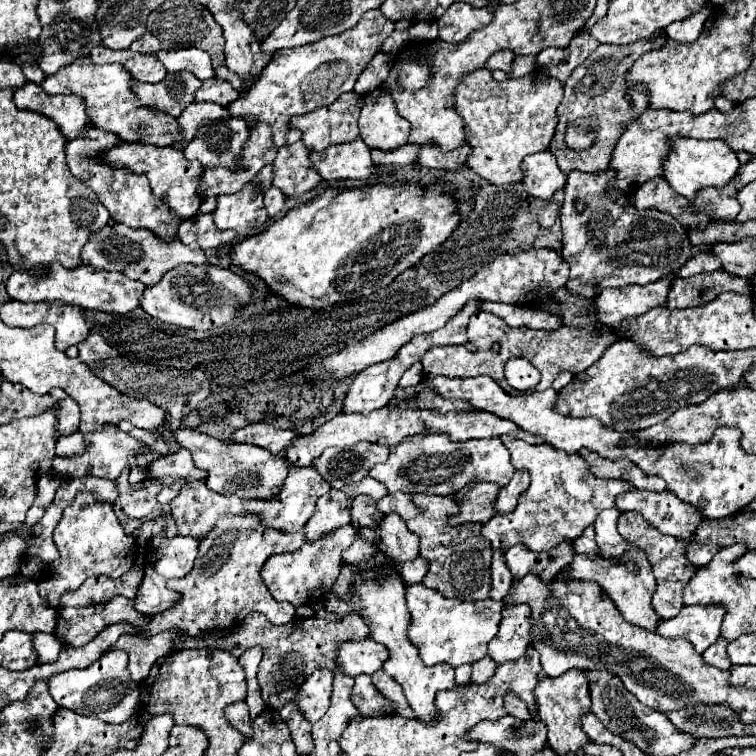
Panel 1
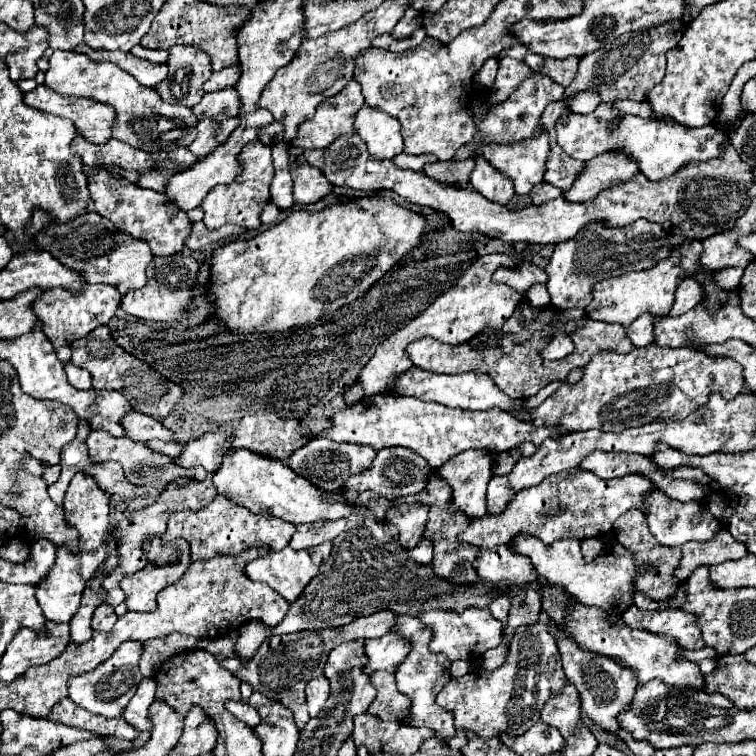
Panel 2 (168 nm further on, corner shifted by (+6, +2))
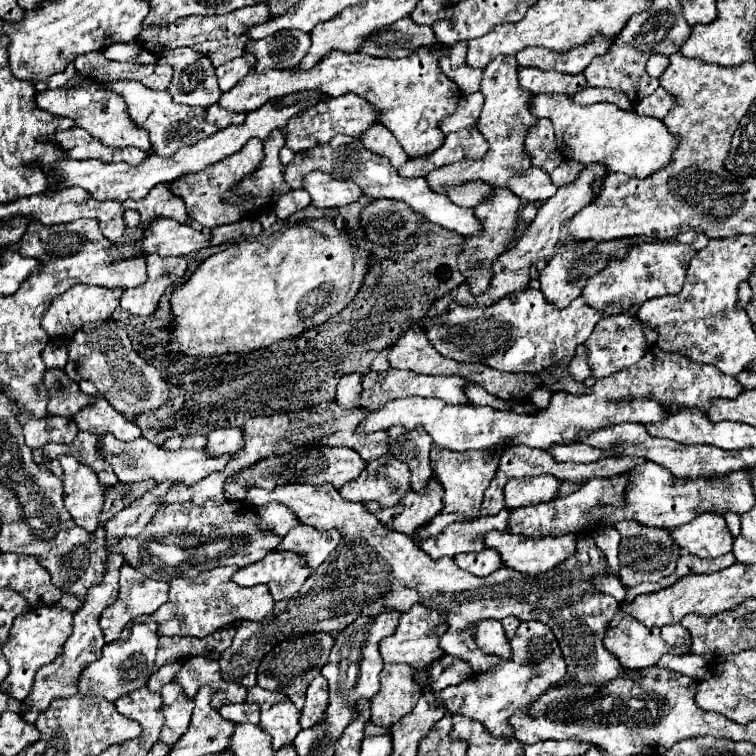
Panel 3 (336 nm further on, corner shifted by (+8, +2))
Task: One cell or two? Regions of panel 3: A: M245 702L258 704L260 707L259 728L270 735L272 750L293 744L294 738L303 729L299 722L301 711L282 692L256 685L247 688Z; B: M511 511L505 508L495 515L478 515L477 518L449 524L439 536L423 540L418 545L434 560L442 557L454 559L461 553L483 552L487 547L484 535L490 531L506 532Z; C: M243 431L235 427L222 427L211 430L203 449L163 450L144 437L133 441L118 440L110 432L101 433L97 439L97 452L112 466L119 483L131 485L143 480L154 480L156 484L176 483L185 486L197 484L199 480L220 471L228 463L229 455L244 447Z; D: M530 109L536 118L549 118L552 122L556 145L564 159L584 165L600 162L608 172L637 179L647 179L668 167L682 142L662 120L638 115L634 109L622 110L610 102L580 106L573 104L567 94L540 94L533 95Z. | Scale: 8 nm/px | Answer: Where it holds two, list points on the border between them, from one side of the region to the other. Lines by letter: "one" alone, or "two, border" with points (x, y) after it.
A: one
B: one
C: two, border (203, 448), (204, 452), (210, 456), (228, 455)
D: one

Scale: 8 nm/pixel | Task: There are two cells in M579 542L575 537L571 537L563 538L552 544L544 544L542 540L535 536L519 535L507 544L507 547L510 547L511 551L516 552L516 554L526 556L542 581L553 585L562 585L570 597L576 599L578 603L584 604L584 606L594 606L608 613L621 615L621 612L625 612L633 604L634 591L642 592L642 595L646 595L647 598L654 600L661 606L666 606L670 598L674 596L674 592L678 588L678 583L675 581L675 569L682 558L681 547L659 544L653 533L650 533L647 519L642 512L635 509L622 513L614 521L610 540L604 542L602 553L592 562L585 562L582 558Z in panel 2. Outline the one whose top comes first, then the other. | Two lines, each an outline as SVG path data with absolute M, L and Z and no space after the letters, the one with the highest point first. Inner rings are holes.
M636 509L622 513L614 521L611 538L616 539L626 550L633 553L637 569L637 575L633 579L635 591L642 592L642 595L646 595L661 606L666 606L678 588L678 583L675 581L675 569L682 558L681 547L659 544L653 533L650 533L645 515Z
M519 535L507 547L516 554L526 556L542 581L562 585L578 603L621 615L621 612L625 612L633 604L633 579L637 575L633 553L626 550L616 539L610 538L608 542L604 542L602 553L588 563L582 558L579 542L571 537L544 544L535 536Z

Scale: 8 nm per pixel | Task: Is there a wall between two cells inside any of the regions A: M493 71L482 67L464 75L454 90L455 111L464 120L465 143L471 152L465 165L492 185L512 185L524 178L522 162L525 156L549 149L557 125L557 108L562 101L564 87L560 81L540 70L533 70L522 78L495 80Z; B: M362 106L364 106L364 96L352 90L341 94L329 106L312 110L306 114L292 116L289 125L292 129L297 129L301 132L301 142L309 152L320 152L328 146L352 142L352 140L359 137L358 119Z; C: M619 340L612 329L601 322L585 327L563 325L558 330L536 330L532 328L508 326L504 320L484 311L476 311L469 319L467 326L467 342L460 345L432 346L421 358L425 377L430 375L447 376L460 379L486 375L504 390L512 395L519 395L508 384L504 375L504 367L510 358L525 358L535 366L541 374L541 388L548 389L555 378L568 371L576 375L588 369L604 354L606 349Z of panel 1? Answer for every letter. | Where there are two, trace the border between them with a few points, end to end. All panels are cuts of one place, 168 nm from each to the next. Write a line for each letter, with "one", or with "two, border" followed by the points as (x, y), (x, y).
A: one
B: one
C: one

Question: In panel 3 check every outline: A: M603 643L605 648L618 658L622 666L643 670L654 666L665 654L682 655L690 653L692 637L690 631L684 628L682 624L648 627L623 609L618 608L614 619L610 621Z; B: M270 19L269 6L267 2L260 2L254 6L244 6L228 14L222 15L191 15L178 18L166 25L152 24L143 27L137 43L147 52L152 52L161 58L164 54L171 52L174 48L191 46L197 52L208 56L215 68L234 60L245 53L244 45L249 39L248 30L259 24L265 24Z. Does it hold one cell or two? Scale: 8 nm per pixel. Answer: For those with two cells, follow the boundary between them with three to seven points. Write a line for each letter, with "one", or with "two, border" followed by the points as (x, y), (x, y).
A: one
B: one

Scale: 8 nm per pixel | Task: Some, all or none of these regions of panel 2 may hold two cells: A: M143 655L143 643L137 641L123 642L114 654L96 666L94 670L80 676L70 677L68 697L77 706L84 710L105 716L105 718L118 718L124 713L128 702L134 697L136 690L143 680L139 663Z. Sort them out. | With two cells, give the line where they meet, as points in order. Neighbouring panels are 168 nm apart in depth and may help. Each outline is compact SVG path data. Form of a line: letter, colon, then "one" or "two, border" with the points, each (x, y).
A: one

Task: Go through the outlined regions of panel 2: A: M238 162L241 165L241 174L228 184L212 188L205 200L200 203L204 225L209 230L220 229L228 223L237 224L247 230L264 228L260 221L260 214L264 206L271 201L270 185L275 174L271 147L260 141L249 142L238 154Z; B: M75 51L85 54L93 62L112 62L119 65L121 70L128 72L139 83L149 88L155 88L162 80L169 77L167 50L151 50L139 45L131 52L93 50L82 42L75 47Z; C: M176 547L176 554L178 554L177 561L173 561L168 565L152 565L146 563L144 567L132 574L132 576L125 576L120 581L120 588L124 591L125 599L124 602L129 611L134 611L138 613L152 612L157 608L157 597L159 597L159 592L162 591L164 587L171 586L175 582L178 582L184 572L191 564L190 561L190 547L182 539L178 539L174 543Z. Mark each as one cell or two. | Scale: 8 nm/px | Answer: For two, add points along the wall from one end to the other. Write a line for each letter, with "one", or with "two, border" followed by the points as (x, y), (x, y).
A: one
B: two, border (130, 52), (152, 62), (166, 63)
C: one

